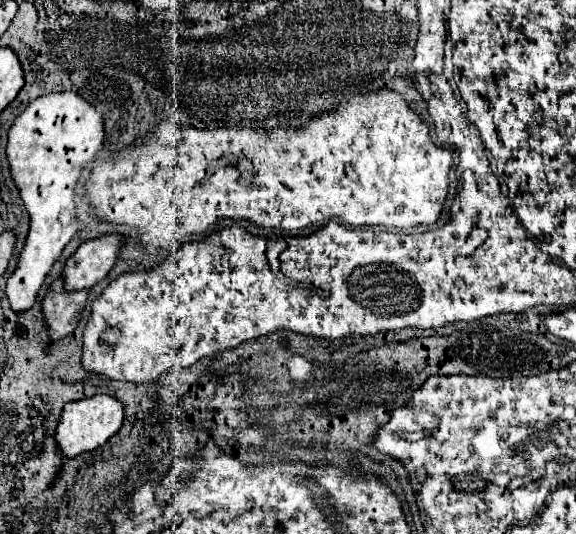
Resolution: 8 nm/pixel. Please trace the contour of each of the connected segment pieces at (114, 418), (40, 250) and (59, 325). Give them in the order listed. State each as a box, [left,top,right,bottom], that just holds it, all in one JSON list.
[[54,394,124,458],[6,92,104,310],[42,278,88,340]]

